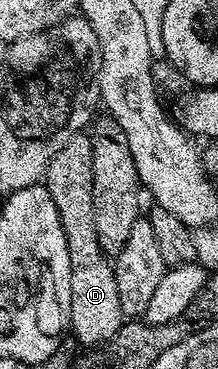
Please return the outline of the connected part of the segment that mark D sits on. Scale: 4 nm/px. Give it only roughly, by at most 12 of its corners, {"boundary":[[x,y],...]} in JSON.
{"boundary":[[84,132],[42,179],[70,252],[70,334],[88,347],[126,322],[94,228]]}

